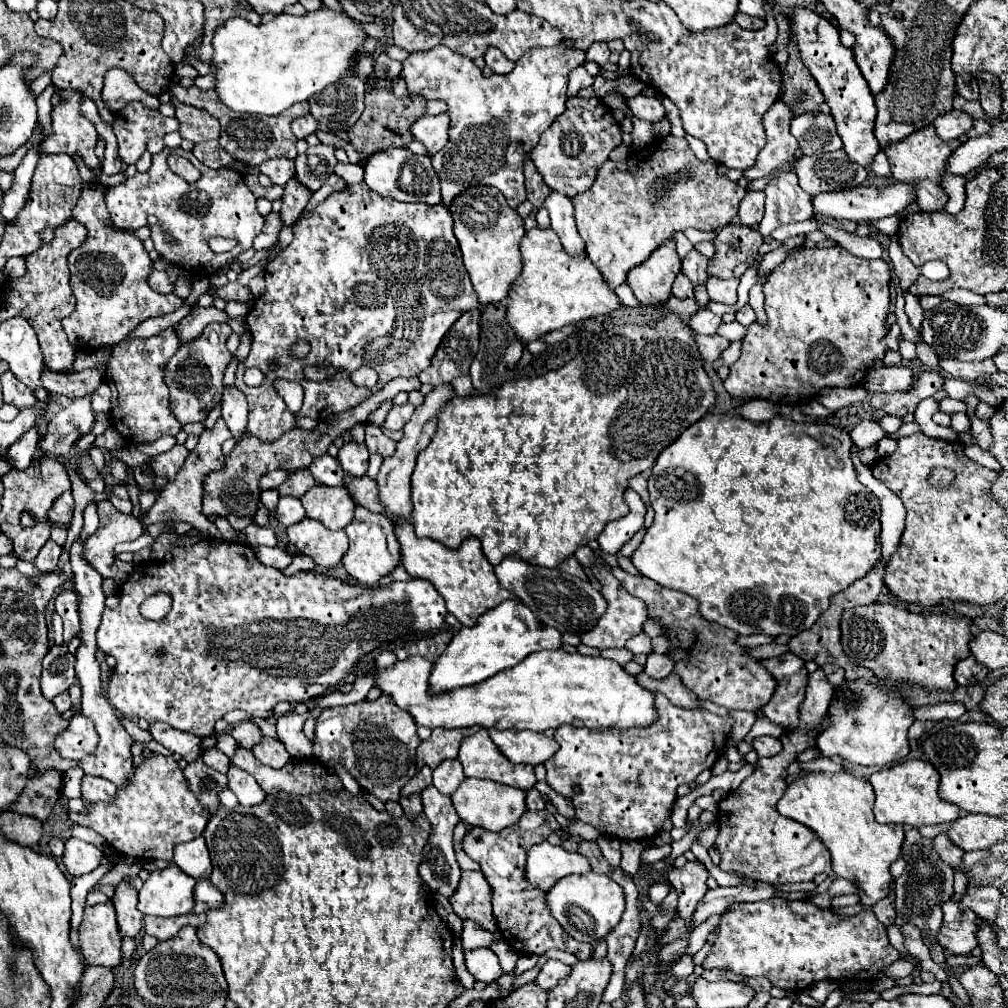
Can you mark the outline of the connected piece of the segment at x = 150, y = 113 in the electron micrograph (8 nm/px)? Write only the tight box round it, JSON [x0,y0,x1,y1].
[113,103,177,163]

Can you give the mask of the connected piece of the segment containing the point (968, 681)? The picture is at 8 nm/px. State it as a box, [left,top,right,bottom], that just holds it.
[955,655,989,687]

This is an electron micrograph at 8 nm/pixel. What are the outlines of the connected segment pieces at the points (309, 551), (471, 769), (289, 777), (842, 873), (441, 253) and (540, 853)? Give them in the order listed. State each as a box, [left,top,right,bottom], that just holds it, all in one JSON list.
[[287,517,347,567],[459,727,537,791],[231,749,345,795],[777,771,905,907],[235,183,479,443],[525,841,589,889]]

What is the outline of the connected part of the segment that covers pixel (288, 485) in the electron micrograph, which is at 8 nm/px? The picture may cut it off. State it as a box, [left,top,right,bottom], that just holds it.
[277,469,315,497]

